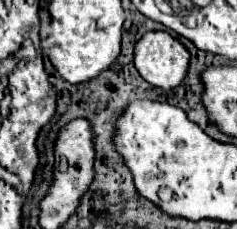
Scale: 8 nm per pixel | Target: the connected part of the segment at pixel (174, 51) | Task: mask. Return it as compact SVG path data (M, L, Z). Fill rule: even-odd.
M146 32L134 48L134 64L146 82L172 90L186 78L190 52L168 32Z

